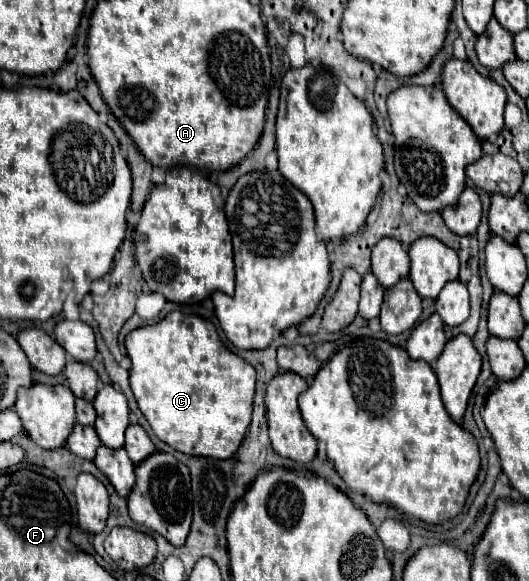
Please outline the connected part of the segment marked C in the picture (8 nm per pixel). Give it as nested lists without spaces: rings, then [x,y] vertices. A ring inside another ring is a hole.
[[[170,312],[156,324],[134,328],[126,336],[126,352],[132,360],[130,388],[136,396],[138,408],[162,442],[190,456],[226,460],[236,454],[252,416],[256,370],[242,356],[230,352],[222,344],[210,320],[194,314],[186,316],[182,312]]]

